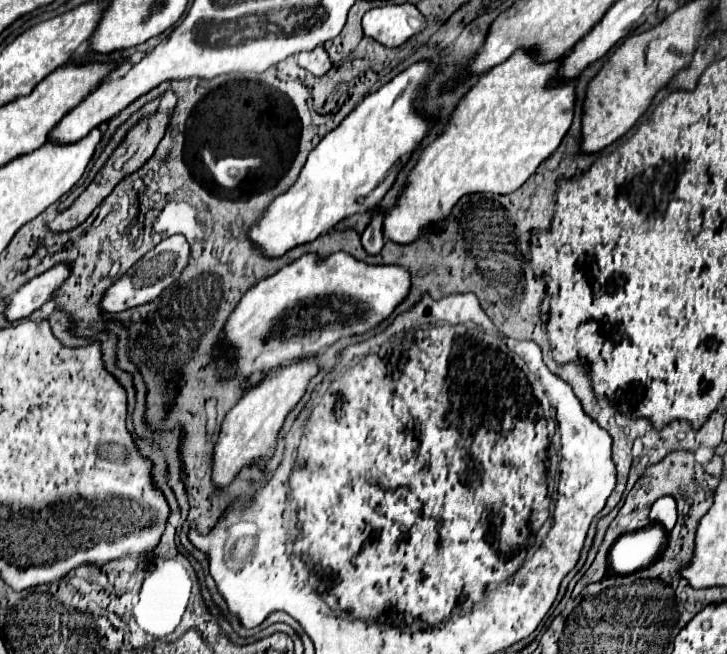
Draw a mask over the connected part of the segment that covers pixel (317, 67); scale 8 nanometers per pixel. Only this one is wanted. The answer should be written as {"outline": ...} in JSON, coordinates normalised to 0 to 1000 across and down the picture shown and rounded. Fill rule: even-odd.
{"outline":[[[436,70],[428,80],[414,80],[409,89],[411,89],[411,101],[425,107],[431,116],[444,116],[455,104],[453,83],[447,80],[444,70]]]}

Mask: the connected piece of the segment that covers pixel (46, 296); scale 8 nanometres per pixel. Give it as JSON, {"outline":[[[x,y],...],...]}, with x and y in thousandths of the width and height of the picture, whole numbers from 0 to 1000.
{"outline":[[[84,401],[76,404],[73,410],[67,410],[65,416],[59,416],[56,422],[45,425],[40,434],[29,437],[12,459],[10,468],[10,489],[21,492],[29,486],[37,486],[45,480],[45,474],[56,471],[65,459],[70,459],[78,446],[81,437],[87,437],[87,431],[98,422],[98,404],[95,401]]]}

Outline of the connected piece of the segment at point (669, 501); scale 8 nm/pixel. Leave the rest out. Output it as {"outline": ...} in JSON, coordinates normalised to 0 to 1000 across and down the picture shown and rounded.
{"outline":[[[909,758],[906,765],[901,765],[901,771],[895,774],[895,798],[909,801],[915,810],[926,810],[928,795],[931,795],[928,761]]]}

